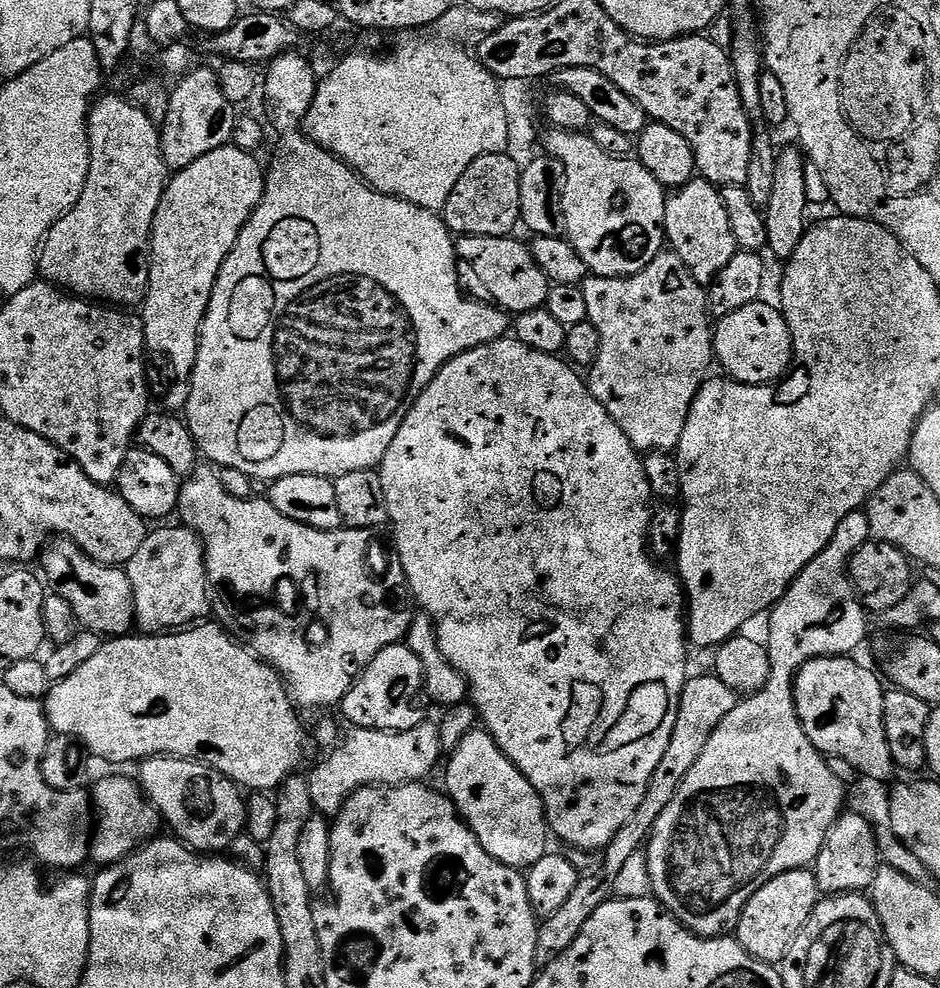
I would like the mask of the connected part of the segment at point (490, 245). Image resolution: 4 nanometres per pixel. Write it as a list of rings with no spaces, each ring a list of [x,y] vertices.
[[[462,236],[456,240],[457,257],[468,263],[481,286],[493,296],[491,299],[509,314],[545,307],[550,287],[546,274],[542,274],[534,262],[531,247],[516,239],[512,236]]]

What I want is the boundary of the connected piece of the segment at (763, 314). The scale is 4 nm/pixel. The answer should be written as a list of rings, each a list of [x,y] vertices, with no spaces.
[[[763,302],[732,308],[714,324],[712,351],[731,379],[742,384],[775,384],[792,366],[792,335],[779,307]]]

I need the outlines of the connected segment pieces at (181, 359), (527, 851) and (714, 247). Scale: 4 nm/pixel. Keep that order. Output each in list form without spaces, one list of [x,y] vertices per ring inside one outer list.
[[[229,142],[210,154],[202,154],[190,166],[179,169],[169,179],[162,202],[154,214],[152,227],[152,261],[148,264],[148,293],[144,295],[142,319],[144,322],[144,346],[147,355],[160,367],[160,376],[168,387],[168,397],[163,407],[169,413],[180,414],[188,407],[188,389],[200,345],[200,328],[210,306],[212,291],[224,259],[234,250],[234,242],[242,234],[246,222],[256,212],[264,197],[265,165],[255,160],[247,148],[237,148]]]
[[[486,730],[467,732],[462,742],[458,742],[458,746],[451,749],[449,756],[452,757],[448,760],[448,773],[444,776],[448,783],[446,794],[456,803],[460,816],[471,826],[472,833],[476,835],[486,854],[498,858],[498,862],[506,866],[521,870],[527,870],[534,862],[541,860],[549,851],[548,840],[550,841],[548,813],[544,810],[542,798],[538,790],[530,786],[522,770],[518,770],[518,766],[514,766],[514,762],[510,762],[510,758],[502,754],[490,733]]]
[[[694,178],[680,188],[671,189],[664,198],[664,235],[667,243],[671,251],[676,252],[682,262],[686,262],[690,274],[697,282],[705,286],[711,285],[717,279],[719,272],[729,265],[738,251],[734,230],[730,230],[730,218],[726,218],[726,206],[720,194],[721,189],[709,180]]]

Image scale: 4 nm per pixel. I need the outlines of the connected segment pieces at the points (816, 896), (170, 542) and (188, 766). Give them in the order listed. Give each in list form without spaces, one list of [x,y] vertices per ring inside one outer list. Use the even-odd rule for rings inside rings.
[[[798,868],[786,874],[778,874],[778,878],[766,882],[766,886],[762,886],[762,890],[758,890],[754,898],[746,902],[734,929],[735,939],[754,958],[773,966],[779,965],[821,899],[815,871]]]
[[[156,526],[149,531],[126,566],[136,611],[134,624],[144,634],[183,630],[203,621],[210,612],[203,542],[186,527],[160,527],[164,526]]]
[[[150,756],[147,760],[139,761],[138,768],[140,768],[140,776],[138,775],[138,783],[141,788],[144,789],[144,795],[151,800],[152,805],[155,806],[157,812],[160,814],[161,821],[165,825],[168,824],[173,828],[175,835],[179,837],[183,843],[187,844],[189,848],[201,853],[201,854],[224,854],[231,849],[234,838],[245,835],[246,832],[246,810],[244,809],[246,800],[242,795],[240,797],[241,789],[235,784],[232,780],[227,780],[223,774],[217,768],[211,768],[206,763],[201,762],[200,760],[183,760],[181,756]]]

